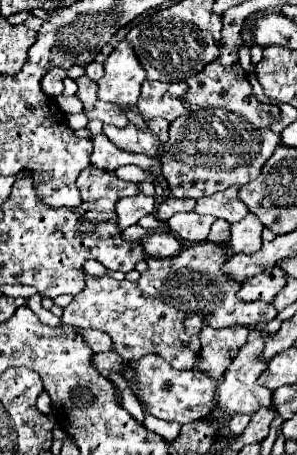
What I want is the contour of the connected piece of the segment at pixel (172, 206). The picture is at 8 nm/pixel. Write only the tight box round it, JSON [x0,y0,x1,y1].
[155,197,195,221]

